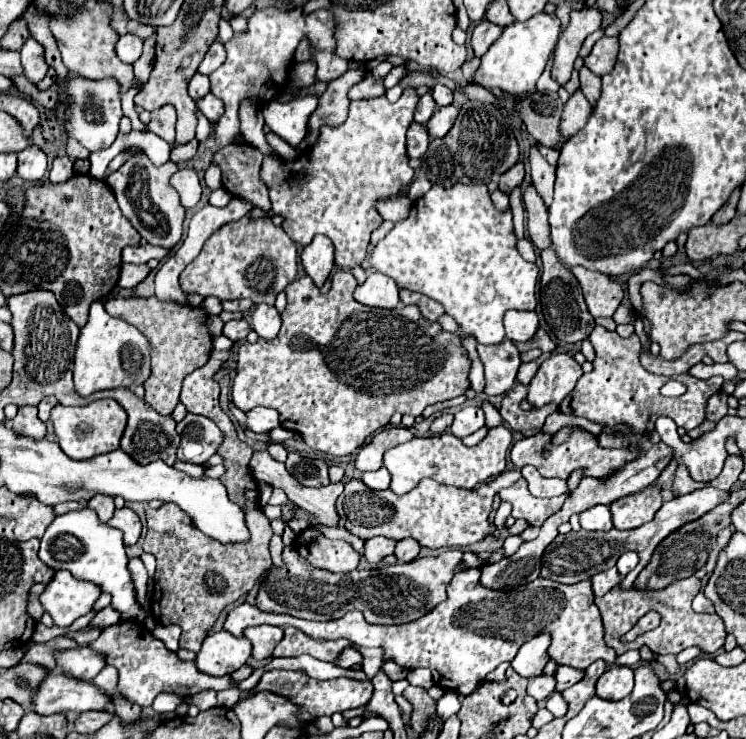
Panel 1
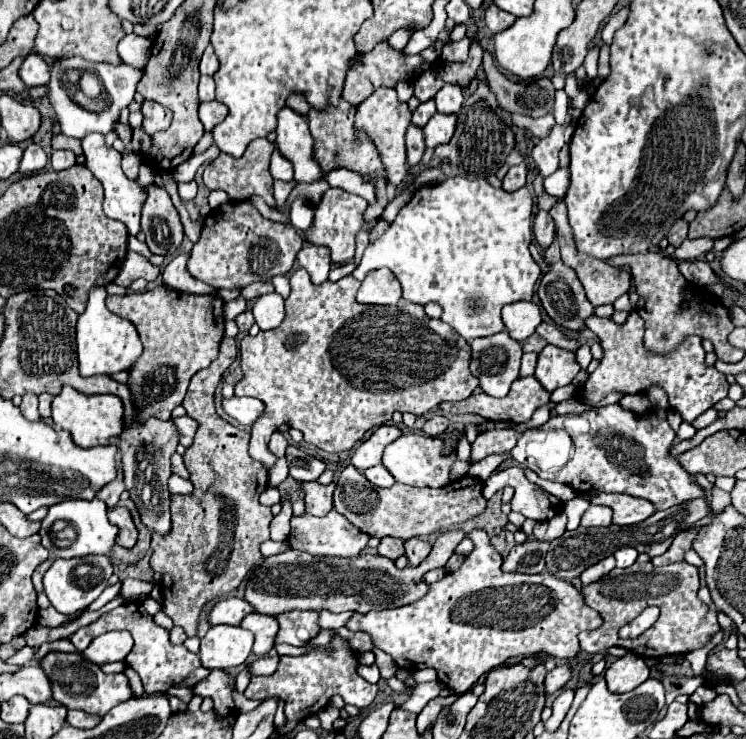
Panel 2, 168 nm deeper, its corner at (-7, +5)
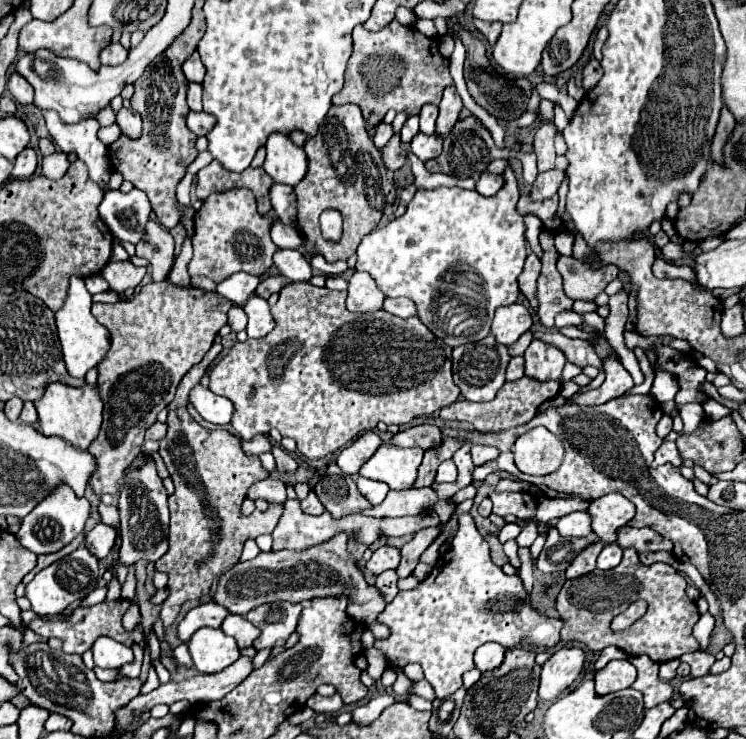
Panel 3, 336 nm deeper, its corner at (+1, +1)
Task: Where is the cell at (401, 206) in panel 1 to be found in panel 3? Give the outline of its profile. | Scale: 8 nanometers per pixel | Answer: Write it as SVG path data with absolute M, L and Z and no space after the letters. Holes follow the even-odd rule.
M272 134L266 142L264 170L272 176L272 180L296 186L308 170L304 148L296 146L288 134Z

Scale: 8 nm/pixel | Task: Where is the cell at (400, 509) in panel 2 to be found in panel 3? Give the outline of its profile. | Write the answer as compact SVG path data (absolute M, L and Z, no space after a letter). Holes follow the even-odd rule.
M330 464L324 478L316 484L314 492L318 494L324 508L332 518L344 518L348 514L360 514L370 510L372 504L358 492L352 476L344 474L336 464Z

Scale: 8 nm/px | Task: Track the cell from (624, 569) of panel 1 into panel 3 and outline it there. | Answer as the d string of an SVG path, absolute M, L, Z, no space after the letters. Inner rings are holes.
M616 542L606 544L602 554L598 556L598 568L600 570L612 570L620 564L620 558L622 558L622 548Z

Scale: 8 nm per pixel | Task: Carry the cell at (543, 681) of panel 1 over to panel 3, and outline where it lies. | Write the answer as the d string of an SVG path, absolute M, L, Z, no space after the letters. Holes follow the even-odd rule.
M560 648L550 660L542 666L540 674L540 690L538 696L542 700L558 698L580 674L584 666L584 650L582 648Z

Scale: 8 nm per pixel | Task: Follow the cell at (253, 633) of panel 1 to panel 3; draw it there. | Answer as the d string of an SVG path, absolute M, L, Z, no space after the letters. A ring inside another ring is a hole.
M230 614L222 622L222 630L226 634L230 634L232 638L236 638L240 650L250 648L254 644L254 640L260 636L260 630L256 626L252 626L244 616L236 616L236 614Z

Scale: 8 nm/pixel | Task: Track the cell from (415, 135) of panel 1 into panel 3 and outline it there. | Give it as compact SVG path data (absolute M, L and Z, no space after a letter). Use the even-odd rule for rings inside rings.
M394 134L390 138L390 142L382 148L382 158L384 158L384 164L386 164L388 170L398 170L406 164L408 152L402 148L402 142L400 142L398 134Z

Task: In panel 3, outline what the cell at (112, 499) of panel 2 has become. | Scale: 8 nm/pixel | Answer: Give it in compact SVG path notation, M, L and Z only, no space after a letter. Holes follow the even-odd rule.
M150 282L130 300L92 306L92 314L110 330L112 338L112 348L98 366L104 422L88 448L98 460L98 470L90 480L98 498L104 494L118 496L124 470L142 452L144 432L156 422L158 412L172 402L184 374L210 350L230 308L232 302L216 292L180 288L170 282Z

